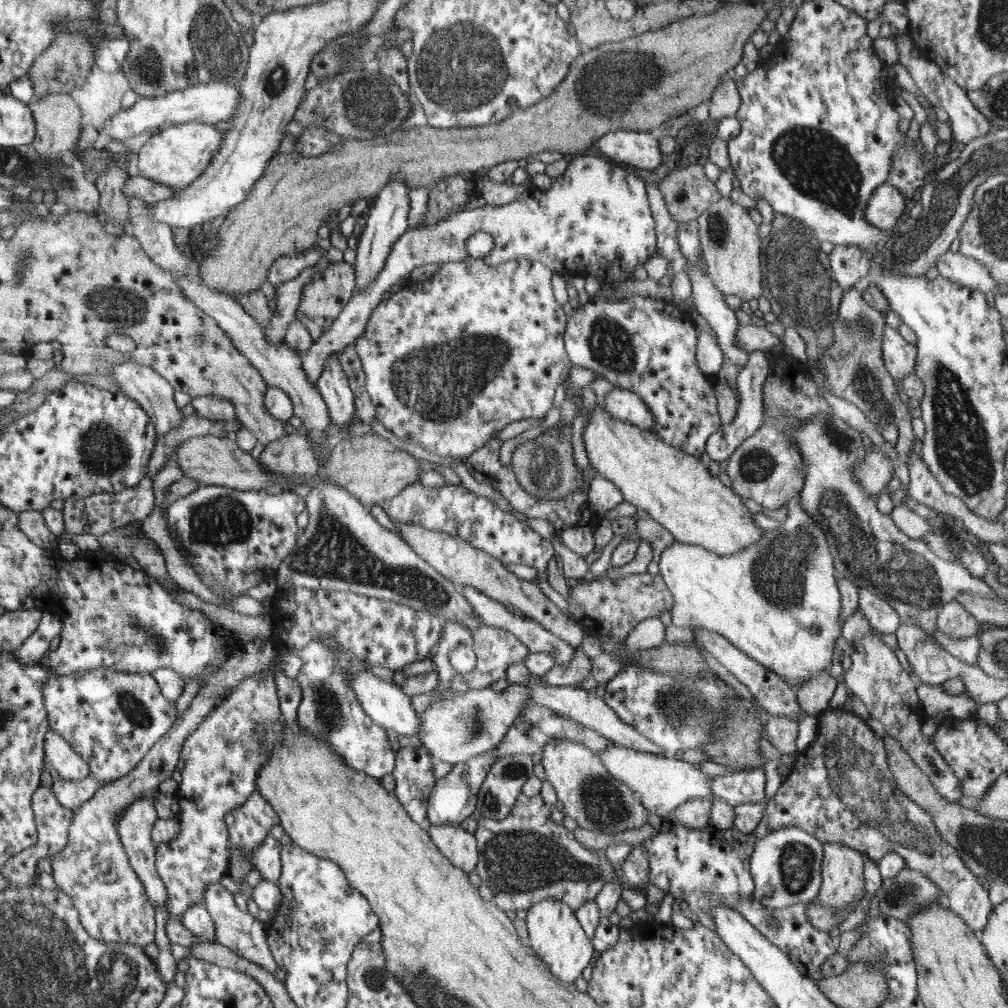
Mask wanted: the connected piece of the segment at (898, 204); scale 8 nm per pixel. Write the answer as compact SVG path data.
M882 183L868 199L864 210L865 222L878 230L892 230L900 226L906 211L906 198L892 184Z

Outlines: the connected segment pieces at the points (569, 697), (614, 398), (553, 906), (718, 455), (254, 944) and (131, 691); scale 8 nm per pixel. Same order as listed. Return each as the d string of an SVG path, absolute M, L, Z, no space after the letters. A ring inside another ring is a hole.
M510 663L506 669L506 679L512 684L517 684L520 687L527 687L530 690L532 700L536 700L542 706L548 706L550 710L568 716L580 724L584 724L588 728L604 735L604 738L609 741L614 741L616 745L631 747L632 750L640 750L640 752L648 752L648 754L665 754L664 747L652 742L644 734L636 731L634 727L622 722L619 716L614 713L614 710L605 703L602 696L598 697L596 694L586 693L574 685L565 686L549 686L542 681L542 679L530 679L530 672L526 665L522 663Z
M616 387L605 396L602 406L612 413L612 417L635 423L644 429L650 429L656 424L650 407L635 392Z
M548 898L526 911L525 922L528 931L526 939L535 954L547 963L548 970L551 970L552 974L562 982L568 984L576 982L582 970L590 964L594 950L592 950L593 942L588 940L588 934L575 911L566 902Z
M755 351L750 354L750 360L747 362L747 365L744 365L744 368L739 370L736 383L739 392L738 410L730 424L722 425L722 428L718 429L708 438L707 449L705 451L711 460L720 463L724 462L724 460L729 460L738 446L746 438L754 435L758 427L762 425L765 417L763 413L763 386L768 376L769 364L762 351Z
M212 882L207 886L206 901L204 906L212 915L216 925L216 942L233 950L238 956L262 966L266 972L270 972L276 976L278 972L278 963L272 956L272 951L269 949L269 944L266 938L265 923L250 914L241 911L236 902L236 895L228 891L221 883Z
M113 668L48 677L44 704L53 730L70 744L90 769L90 776L84 780L66 780L60 775L53 779L56 800L70 809L92 798L102 783L118 781L131 773L178 720L175 702L162 694L151 673L126 674Z

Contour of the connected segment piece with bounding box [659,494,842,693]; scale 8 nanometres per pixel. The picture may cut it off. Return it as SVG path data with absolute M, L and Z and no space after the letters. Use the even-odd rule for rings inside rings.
M799 494L784 506L788 509L786 520L777 529L764 532L756 545L738 554L713 554L704 546L674 540L662 552L659 575L674 598L671 614L675 627L684 626L692 631L706 628L724 636L746 656L778 674L794 693L798 693L812 676L830 669L836 640L842 637L842 602L830 544L816 534L810 515L800 505Z

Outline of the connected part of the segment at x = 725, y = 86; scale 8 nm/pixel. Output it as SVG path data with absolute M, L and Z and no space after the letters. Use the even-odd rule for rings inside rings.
M725 77L716 93L712 94L712 99L708 103L712 119L720 122L722 118L735 118L739 113L742 99L736 82L735 79Z

